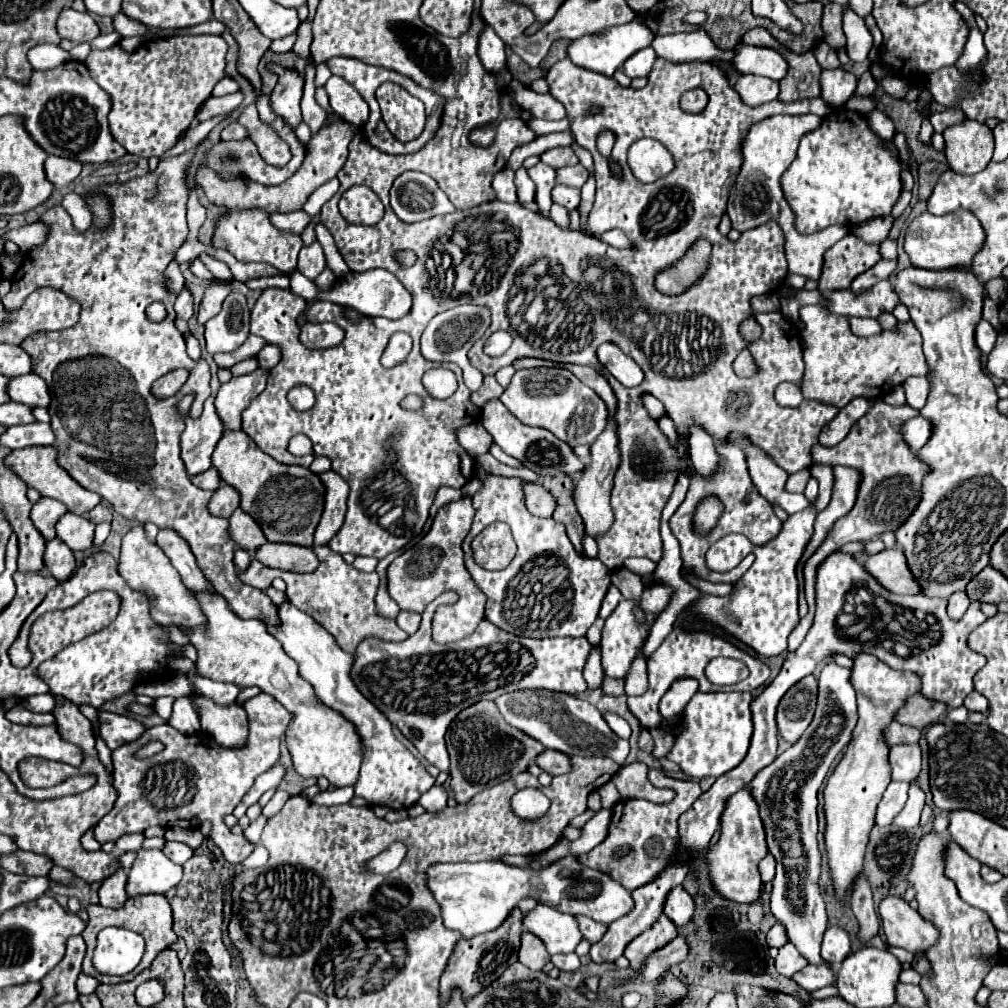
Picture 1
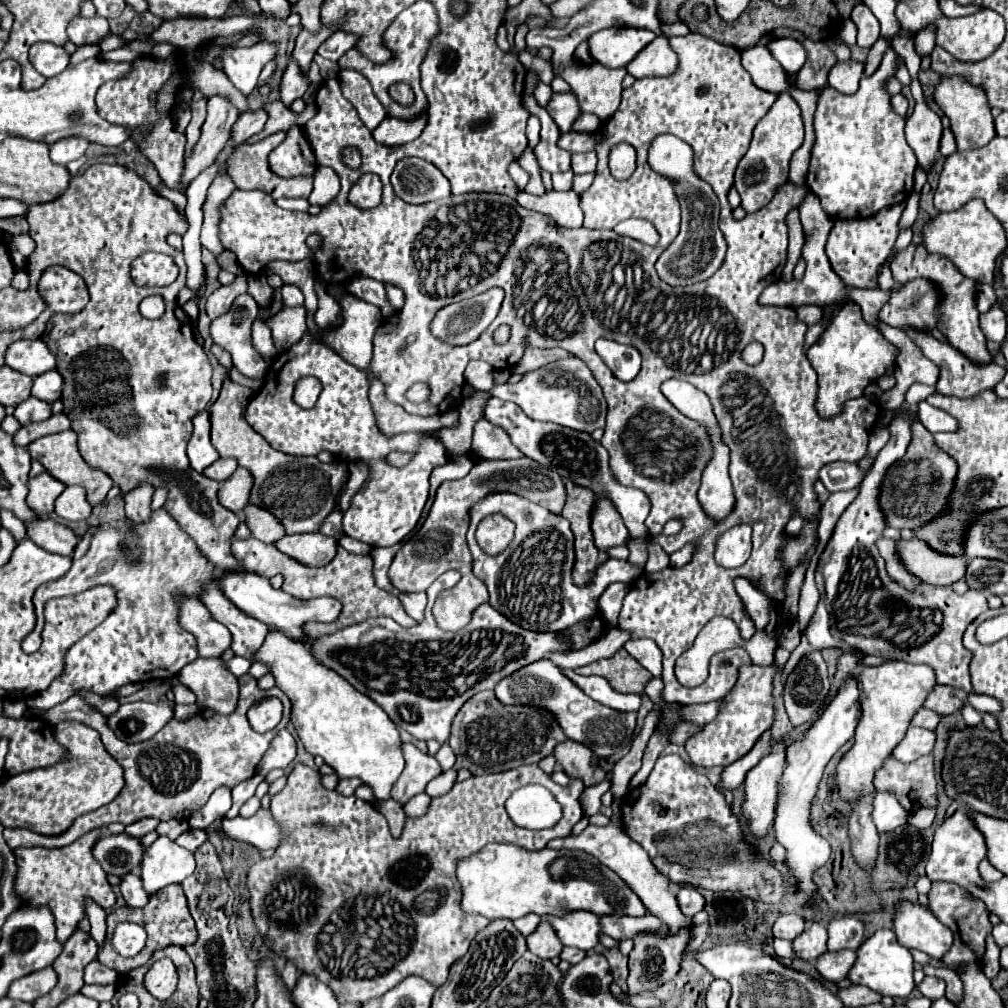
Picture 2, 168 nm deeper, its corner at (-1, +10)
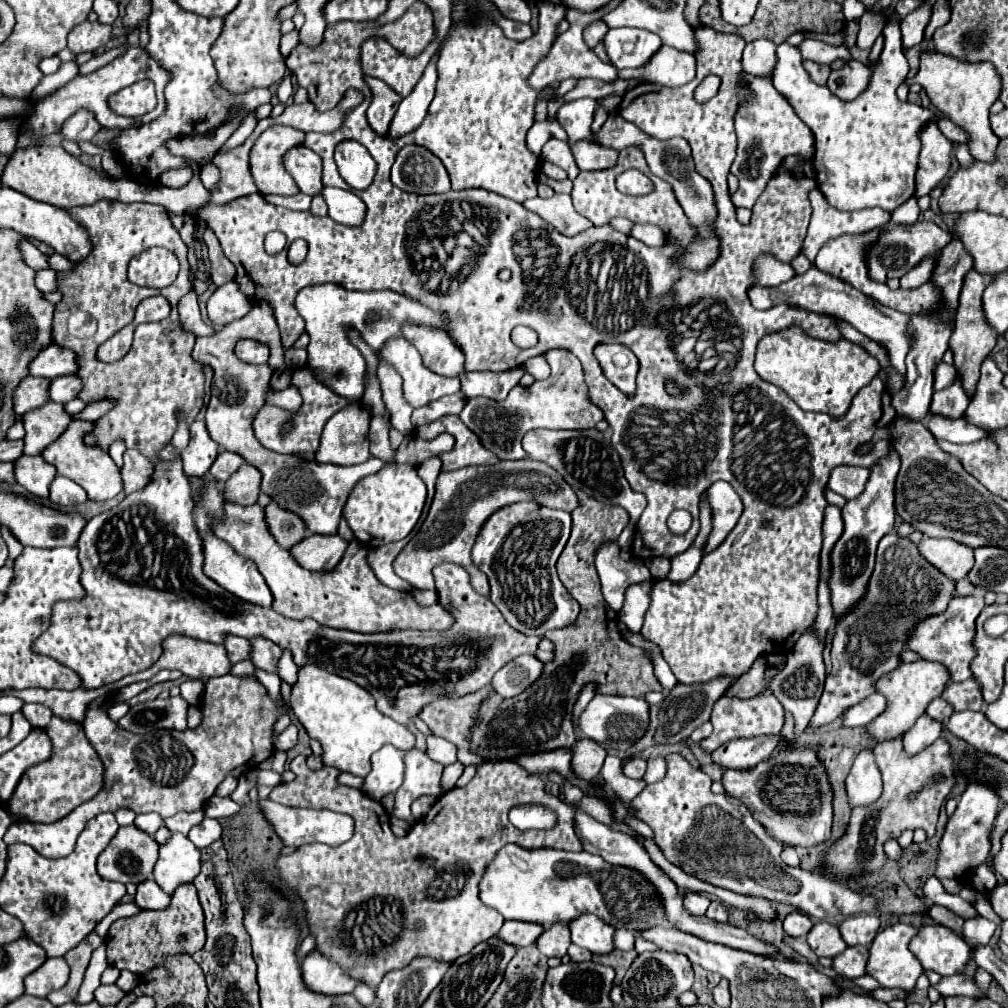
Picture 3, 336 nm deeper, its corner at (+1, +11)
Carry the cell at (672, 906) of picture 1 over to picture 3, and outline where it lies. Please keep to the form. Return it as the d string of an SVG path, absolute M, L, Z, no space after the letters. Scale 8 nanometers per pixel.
M688 891L686 897L684 897L684 909L686 909L690 915L704 915L706 909L708 909L708 897L704 897L704 895L700 895L700 893Z

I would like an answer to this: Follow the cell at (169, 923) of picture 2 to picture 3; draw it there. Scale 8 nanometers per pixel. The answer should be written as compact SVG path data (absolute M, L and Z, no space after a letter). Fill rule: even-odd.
M192 883L180 885L176 893L172 895L172 903L164 911L142 911L140 915L120 919L112 923L108 935L106 935L106 951L108 951L108 963L116 969L128 969L136 975L144 975L150 969L164 965L164 957L170 955L194 955L200 951L206 943L206 931L204 931L204 911L198 901L196 887ZM180 935L186 935L184 941L180 941Z

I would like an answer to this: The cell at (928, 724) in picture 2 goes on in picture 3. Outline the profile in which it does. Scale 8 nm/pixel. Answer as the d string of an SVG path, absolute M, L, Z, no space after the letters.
M934 699L930 705L928 705L928 709L926 709L926 713L930 715L930 717L934 717L936 721L946 721L950 715L952 715L952 705L950 703L946 703L944 699Z

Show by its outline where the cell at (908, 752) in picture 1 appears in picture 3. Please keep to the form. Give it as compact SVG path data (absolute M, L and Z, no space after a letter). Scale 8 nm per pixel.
M922 715L904 735L904 749L908 753L918 753L920 749L926 749L942 735L942 723L934 721L928 715Z

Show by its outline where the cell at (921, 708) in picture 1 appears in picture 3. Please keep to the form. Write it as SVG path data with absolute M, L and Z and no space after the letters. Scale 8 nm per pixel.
M974 677L962 683L948 683L948 687L942 693L942 699L946 699L954 707L954 711L964 711L964 709L982 711L984 709L980 683Z

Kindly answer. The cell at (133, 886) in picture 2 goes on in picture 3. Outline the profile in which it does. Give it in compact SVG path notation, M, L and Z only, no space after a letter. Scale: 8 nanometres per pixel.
M144 881L138 885L138 893L136 893L136 905L142 909L152 909L152 911L160 911L166 909L170 905L170 895L164 893L160 889L160 885L156 885L156 881Z

